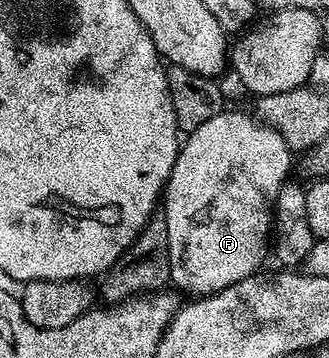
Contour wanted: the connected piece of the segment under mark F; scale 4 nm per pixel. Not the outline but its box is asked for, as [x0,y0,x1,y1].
[164,109,292,297]

